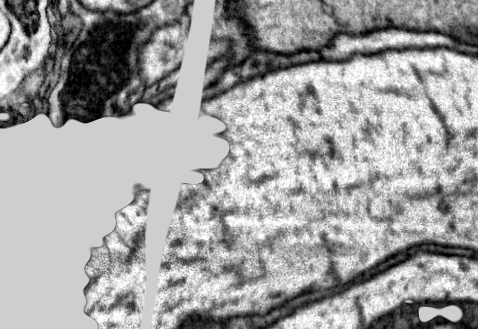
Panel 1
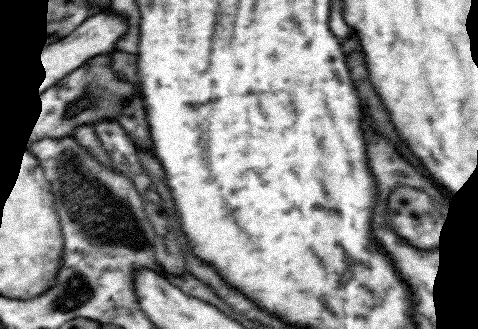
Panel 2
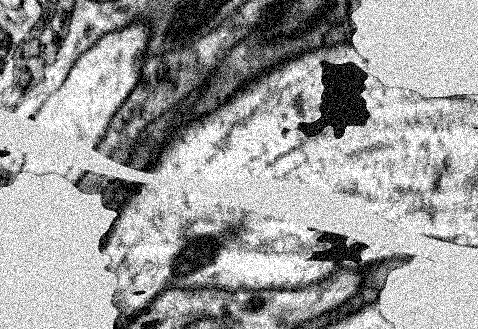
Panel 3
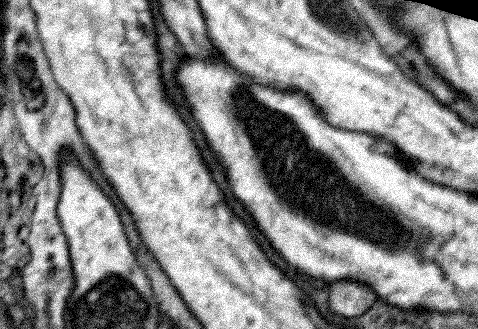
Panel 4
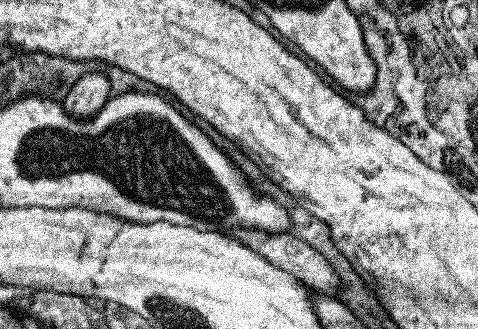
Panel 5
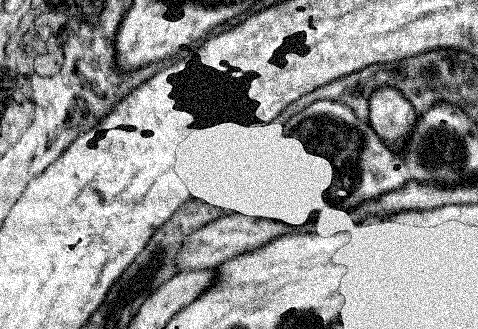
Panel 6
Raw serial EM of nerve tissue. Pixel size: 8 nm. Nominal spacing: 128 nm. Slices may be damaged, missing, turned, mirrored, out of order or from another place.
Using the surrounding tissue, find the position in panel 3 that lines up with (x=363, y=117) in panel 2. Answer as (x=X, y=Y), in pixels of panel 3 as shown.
(x=293, y=301)

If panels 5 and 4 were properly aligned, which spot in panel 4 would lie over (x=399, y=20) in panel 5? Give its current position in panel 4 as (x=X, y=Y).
(x=30, y=257)

